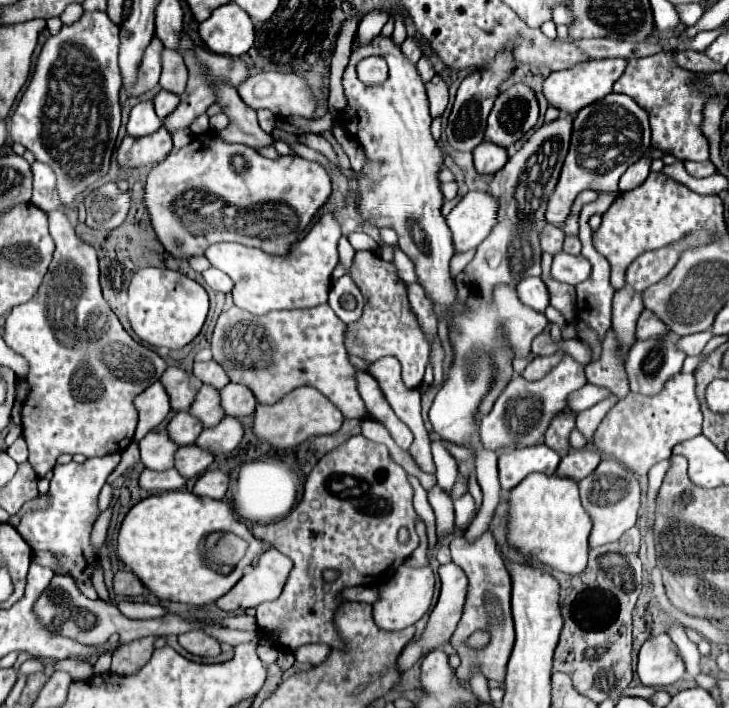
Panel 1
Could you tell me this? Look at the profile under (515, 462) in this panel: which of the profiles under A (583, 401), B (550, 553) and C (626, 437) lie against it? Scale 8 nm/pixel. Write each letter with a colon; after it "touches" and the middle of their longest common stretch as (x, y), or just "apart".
A: apart
B: touches (529, 474)
C: apart

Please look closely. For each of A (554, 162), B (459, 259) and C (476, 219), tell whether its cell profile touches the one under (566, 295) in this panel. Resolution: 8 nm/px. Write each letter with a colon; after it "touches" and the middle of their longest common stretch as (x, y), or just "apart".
A: touches (540, 263)
B: apart
C: apart

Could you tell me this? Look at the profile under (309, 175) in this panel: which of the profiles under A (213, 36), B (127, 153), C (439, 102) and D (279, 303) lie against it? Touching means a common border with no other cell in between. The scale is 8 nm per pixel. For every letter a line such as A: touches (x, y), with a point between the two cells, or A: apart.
A: apart
B: touches (163, 159)
C: apart
D: touches (252, 247)

